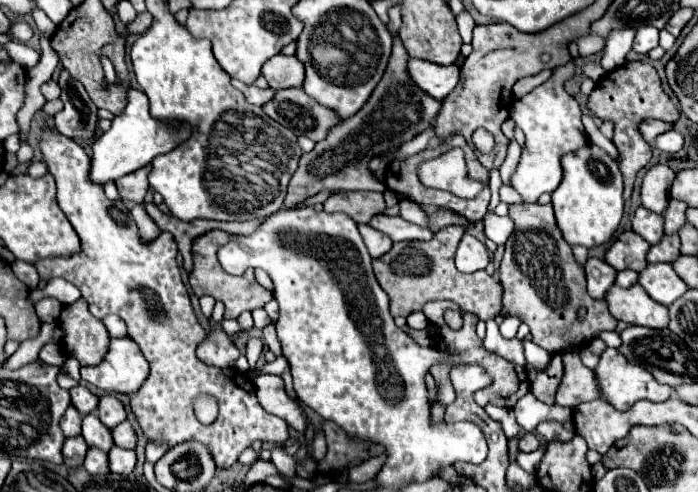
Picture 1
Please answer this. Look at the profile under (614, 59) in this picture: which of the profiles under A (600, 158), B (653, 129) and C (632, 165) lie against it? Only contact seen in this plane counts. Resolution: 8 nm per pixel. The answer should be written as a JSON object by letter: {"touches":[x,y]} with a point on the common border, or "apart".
{"A":"apart","B":"apart","C":{"touches":[616,67]}}

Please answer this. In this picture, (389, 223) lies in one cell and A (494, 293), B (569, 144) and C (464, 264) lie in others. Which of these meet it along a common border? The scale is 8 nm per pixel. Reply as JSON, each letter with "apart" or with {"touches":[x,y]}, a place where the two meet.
{"A":{"touches":[415,240]},"B":"apart","C":"apart"}

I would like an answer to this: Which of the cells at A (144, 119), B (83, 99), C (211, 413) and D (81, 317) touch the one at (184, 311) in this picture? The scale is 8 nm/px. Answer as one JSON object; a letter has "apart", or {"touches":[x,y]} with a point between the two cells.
{"A":{"touches":[91,177]},"B":{"touches":[64,135]},"C":{"touches":[195,413]},"D":{"touches":[89,309]}}

